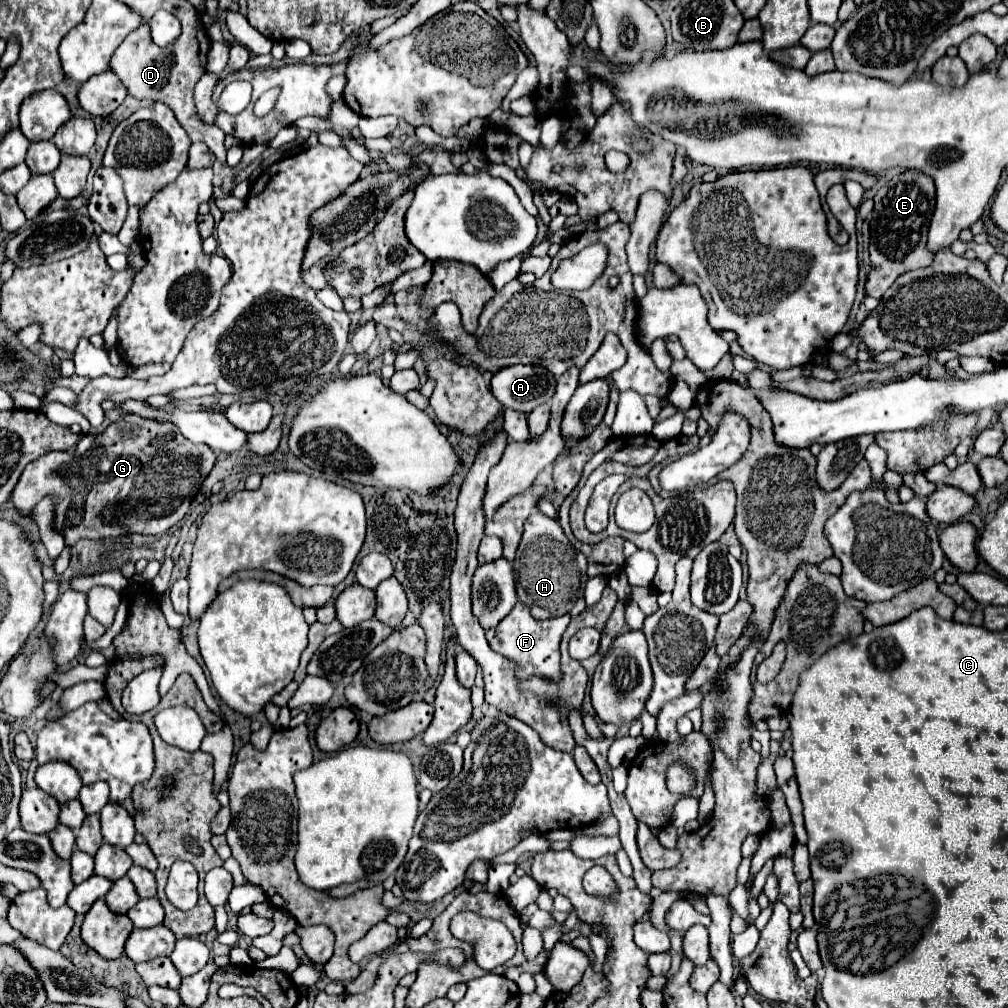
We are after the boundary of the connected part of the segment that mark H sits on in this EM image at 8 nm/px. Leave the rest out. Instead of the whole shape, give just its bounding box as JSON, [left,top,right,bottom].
[514,513,588,619]

